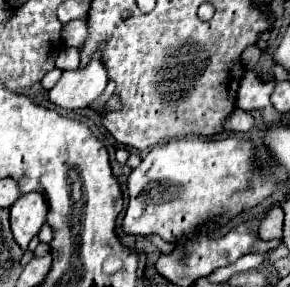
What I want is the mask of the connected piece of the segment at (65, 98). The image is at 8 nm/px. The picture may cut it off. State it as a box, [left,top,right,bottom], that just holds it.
[48,42,108,110]

